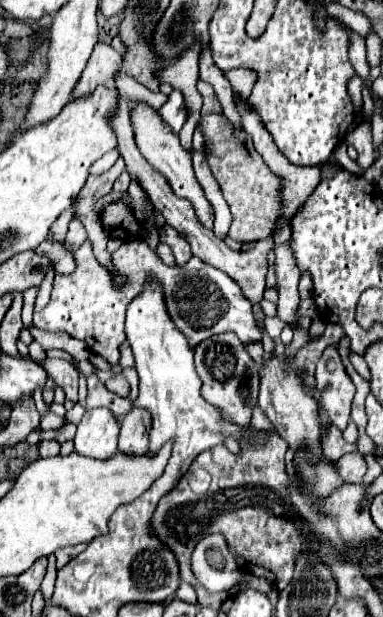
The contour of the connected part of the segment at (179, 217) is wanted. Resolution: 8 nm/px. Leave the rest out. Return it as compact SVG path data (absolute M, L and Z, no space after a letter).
M118 100L118 106L116 110L110 114L110 126L116 134L116 140L118 140L118 152L120 156L124 158L126 162L126 172L130 174L132 180L136 180L142 190L148 194L148 198L152 200L152 206L154 210L162 212L164 220L168 226L172 226L180 236L184 236L192 248L192 254L198 256L200 260L204 260L206 264L212 264L214 268L226 272L234 282L238 282L238 286L242 288L242 294L252 302L252 304L258 304L262 300L262 294L264 294L264 284L266 284L266 274L268 271L268 252L274 246L274 240L272 236L262 239L255 243L255 246L251 247L247 251L234 251L228 248L222 240L218 240L214 236L212 230L206 230L200 222L198 222L198 216L194 212L194 206L190 204L190 200L184 200L184 198L178 198L174 194L174 190L168 186L168 180L158 172L154 170L146 160L144 156L140 154L140 150L136 148L136 142L134 142L134 132L132 132L132 122L130 122L130 108L128 108L128 102L126 100Z

